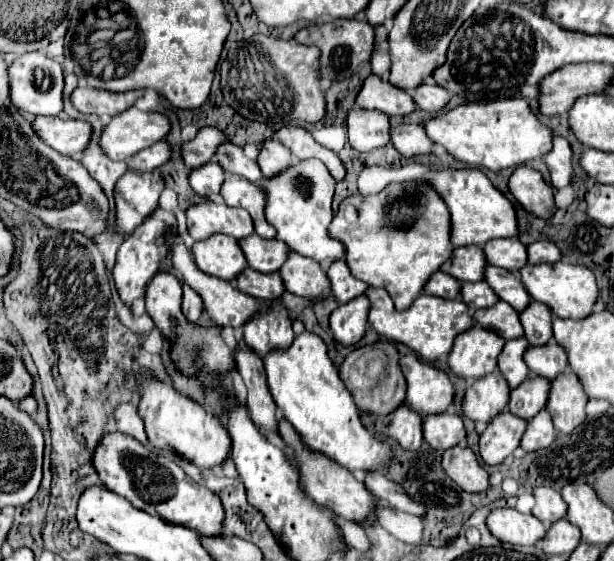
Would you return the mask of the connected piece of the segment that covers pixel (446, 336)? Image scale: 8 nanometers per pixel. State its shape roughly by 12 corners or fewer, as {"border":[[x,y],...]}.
{"border":[[370,287],[372,329],[426,361],[474,325],[466,303],[420,295],[396,311]]}

